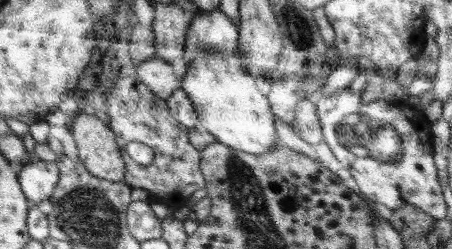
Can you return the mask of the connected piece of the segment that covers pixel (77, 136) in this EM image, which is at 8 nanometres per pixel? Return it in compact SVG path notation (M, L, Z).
M80 111L73 121L71 133L79 159L92 175L110 181L124 181L125 161L104 117Z

